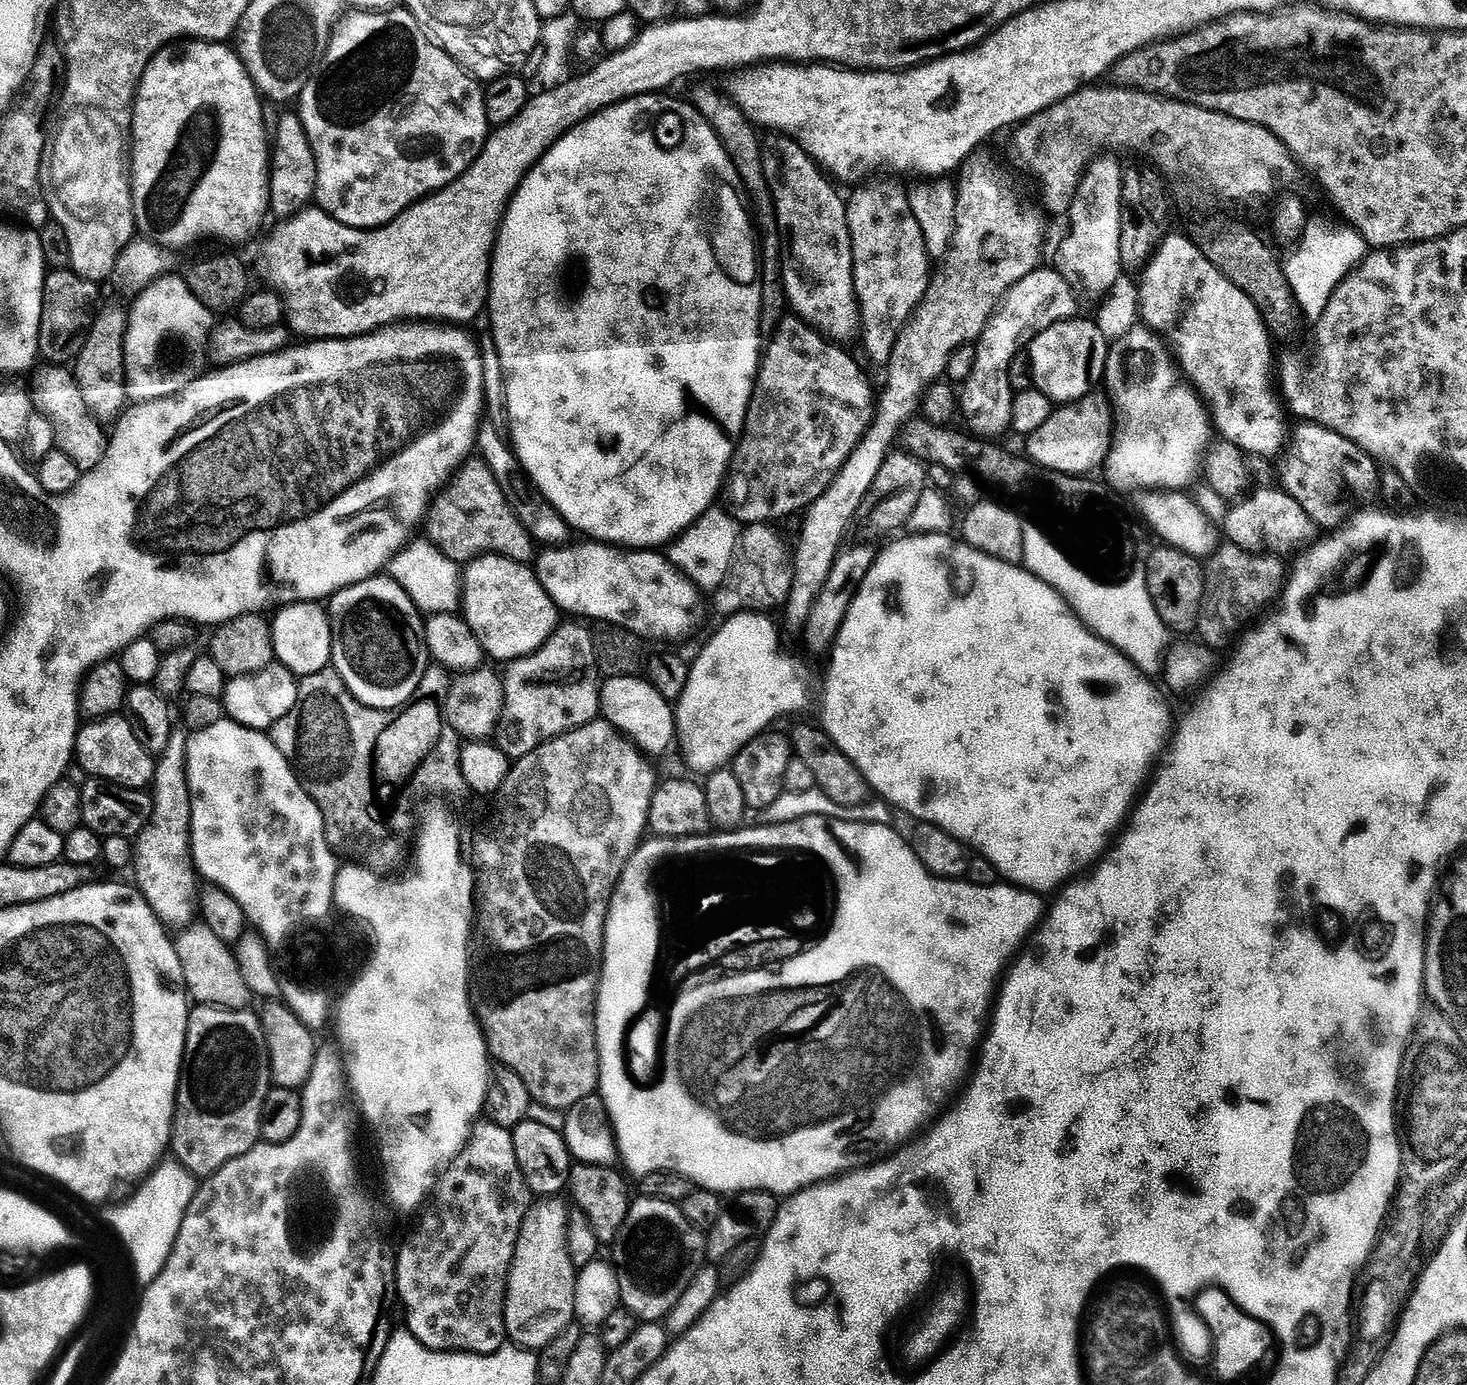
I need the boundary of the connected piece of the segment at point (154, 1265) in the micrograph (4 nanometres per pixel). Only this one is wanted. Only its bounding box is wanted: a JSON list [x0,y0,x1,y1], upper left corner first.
[108,1158,197,1280]

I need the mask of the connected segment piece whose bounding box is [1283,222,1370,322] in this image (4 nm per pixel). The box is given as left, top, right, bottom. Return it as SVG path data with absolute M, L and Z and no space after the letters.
M1309 223L1304 237L1298 247L1291 253L1288 262L1283 265L1284 273L1288 277L1288 285L1292 288L1292 295L1296 298L1299 311L1309 316L1312 322L1320 319L1326 310L1330 298L1336 292L1336 287L1344 279L1360 267L1361 260L1368 255L1370 249L1358 233L1351 226L1335 228L1332 224Z

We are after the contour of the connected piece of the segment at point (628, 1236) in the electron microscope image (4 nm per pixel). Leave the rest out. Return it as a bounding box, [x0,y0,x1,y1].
[610,1196,708,1322]

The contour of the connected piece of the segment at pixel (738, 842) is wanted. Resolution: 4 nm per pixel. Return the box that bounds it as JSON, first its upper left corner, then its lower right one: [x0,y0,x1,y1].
[596,816,1046,1198]

